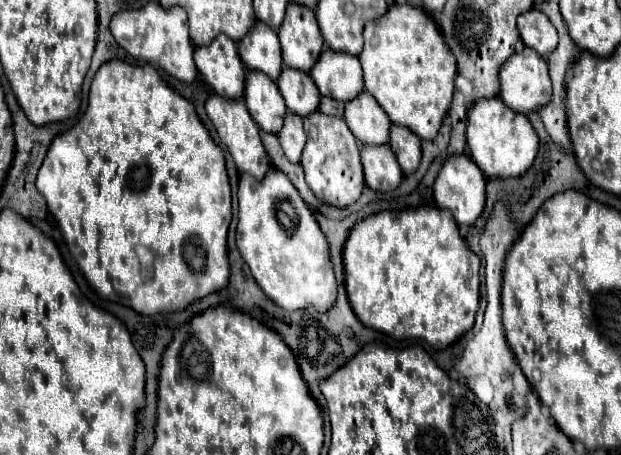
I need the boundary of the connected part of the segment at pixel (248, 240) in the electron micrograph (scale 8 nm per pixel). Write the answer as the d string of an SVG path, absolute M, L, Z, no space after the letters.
M270 169L262 181L240 175L236 243L252 277L278 307L288 311L316 307L320 313L334 307L338 283L328 241L282 171Z

